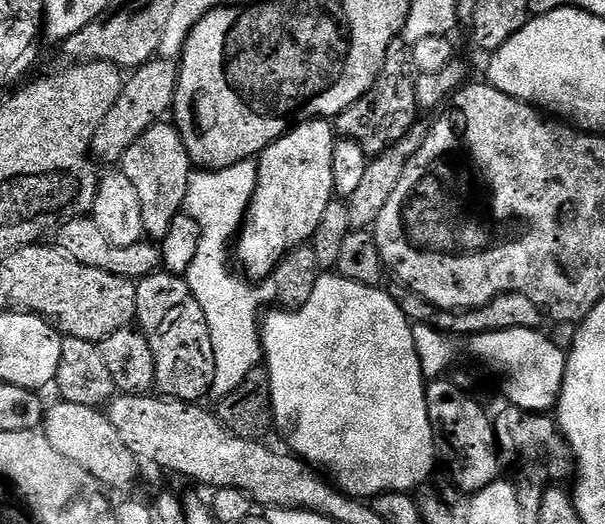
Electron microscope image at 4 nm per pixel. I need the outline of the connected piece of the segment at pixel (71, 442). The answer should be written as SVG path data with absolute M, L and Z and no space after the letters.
M58 400L56 404L50 404L46 408L43 422L43 432L45 438L51 443L51 447L55 447L55 451L59 451L59 455L71 459L71 463L79 463L79 467L83 467L83 471L95 475L95 479L110 490L127 488L137 477L139 459L127 447L127 443L123 443L123 438L119 435L119 431L115 431L108 416L100 408L83 407L79 403Z

